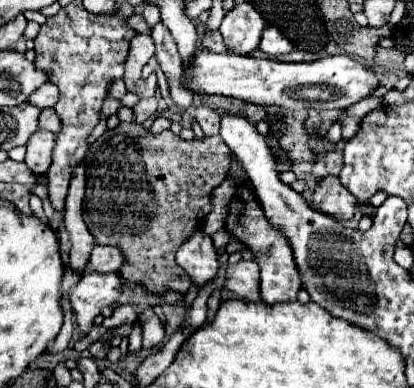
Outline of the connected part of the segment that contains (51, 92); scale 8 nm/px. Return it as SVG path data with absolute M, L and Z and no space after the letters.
M44 83L40 89L36 89L32 95L30 95L30 103L40 107L40 109L46 109L46 107L54 107L54 103L58 103L58 87L54 87L54 83Z

